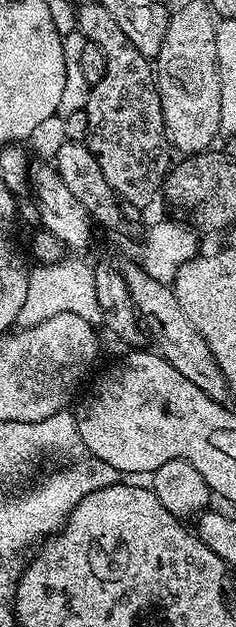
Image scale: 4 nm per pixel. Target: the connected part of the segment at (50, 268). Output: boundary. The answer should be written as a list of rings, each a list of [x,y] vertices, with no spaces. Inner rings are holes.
[[[68,256],[59,261],[37,264],[35,266],[37,269],[33,268],[29,272],[26,283],[26,299],[22,303],[22,311],[16,320],[16,325],[19,328],[29,329],[32,325],[42,323],[46,319],[54,319],[54,315],[63,313],[73,313],[87,321],[99,318],[93,266],[89,262],[79,261],[76,258],[79,256]]]

